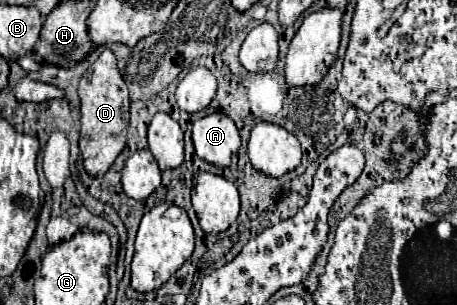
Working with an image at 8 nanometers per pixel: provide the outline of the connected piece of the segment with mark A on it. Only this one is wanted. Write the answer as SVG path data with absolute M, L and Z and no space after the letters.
M214 112L196 120L192 140L196 154L214 166L228 166L240 150L238 128L224 112Z

